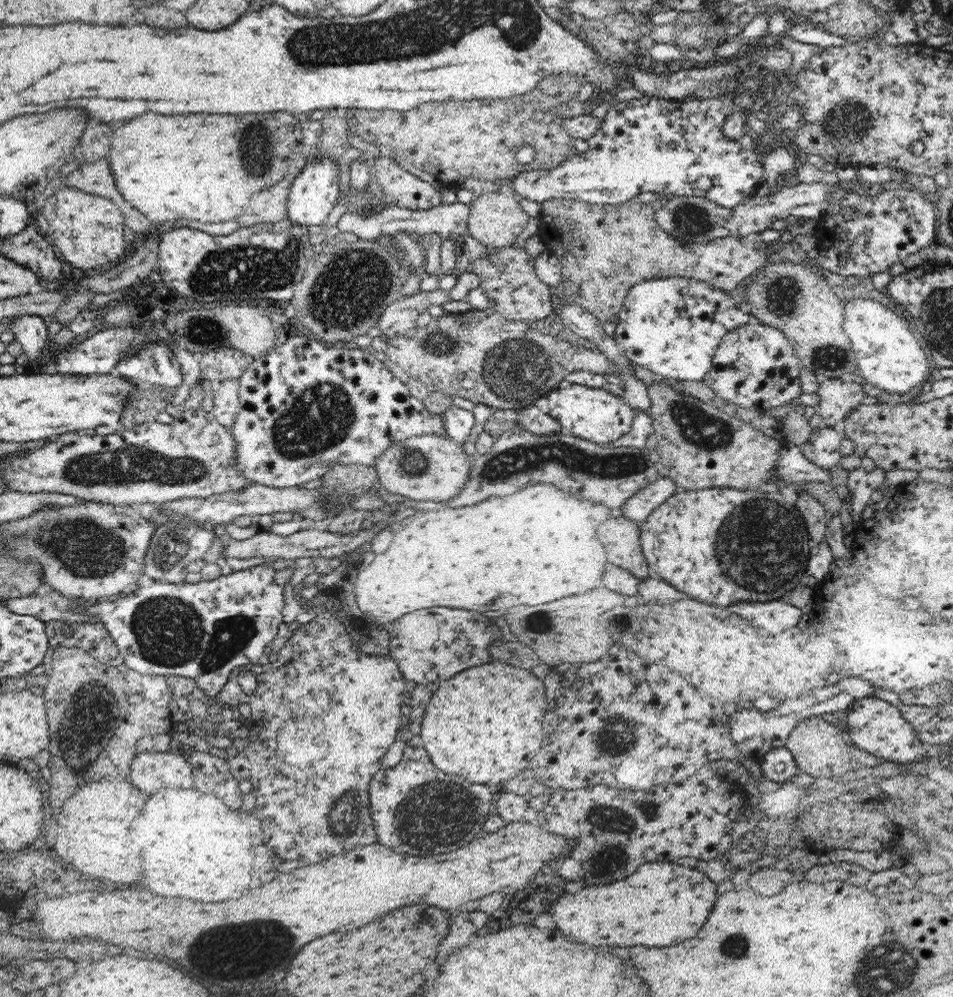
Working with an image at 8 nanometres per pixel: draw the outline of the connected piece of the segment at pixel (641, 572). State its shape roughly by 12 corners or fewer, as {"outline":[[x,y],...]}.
{"outline":[[614,518],[598,534],[612,564],[648,576],[640,530]]}

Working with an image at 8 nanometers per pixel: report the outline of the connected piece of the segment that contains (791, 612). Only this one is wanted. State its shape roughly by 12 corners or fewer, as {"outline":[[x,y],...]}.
{"outline":[[780,600],[746,602],[746,620],[768,632],[798,624],[802,612]]}

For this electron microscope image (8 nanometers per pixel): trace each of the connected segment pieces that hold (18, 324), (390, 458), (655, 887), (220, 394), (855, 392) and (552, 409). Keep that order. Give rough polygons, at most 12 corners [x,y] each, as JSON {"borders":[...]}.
{"borders":[[[38,315],[15,317],[9,326],[30,362],[38,366],[47,328]],[[436,432],[403,440],[375,462],[390,493],[444,503],[473,457]],[[646,862],[550,906],[592,946],[672,946],[716,902],[698,868]],[[239,379],[220,381],[212,412],[231,428],[239,412]],[[821,379],[815,409],[840,427],[869,392],[854,381]],[[578,383],[546,397],[562,433],[611,444],[630,432],[635,409]]]}

